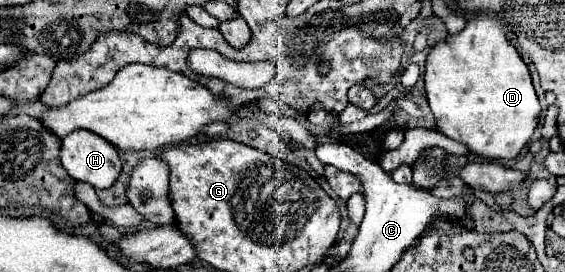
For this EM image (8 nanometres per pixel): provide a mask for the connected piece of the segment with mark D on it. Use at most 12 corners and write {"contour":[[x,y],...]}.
{"contour":[[493,18],[437,42],[437,130],[513,160],[541,116],[527,64]]}

